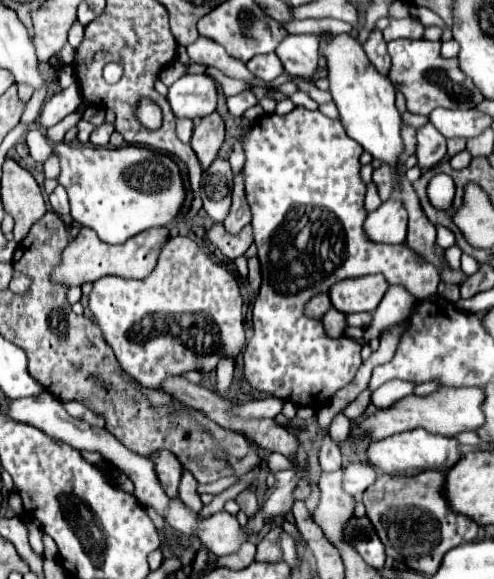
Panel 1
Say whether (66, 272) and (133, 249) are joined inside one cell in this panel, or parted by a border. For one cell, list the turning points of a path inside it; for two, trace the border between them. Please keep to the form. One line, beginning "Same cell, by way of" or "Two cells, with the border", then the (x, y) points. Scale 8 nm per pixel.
Same cell, by way of (112, 268)

